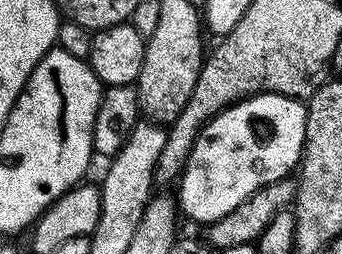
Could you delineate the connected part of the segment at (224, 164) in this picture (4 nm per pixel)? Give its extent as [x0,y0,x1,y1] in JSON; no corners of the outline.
[177,92,307,226]

